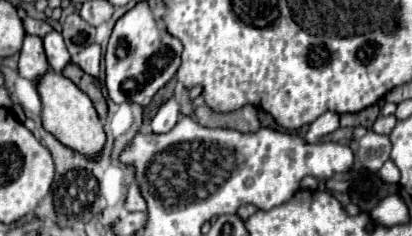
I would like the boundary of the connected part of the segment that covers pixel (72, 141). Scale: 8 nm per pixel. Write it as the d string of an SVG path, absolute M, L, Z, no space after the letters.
M48 72L36 86L40 98L42 98L42 126L48 130L56 140L74 152L86 156L88 160L100 160L102 148L106 144L106 132L102 128L102 122L96 114L96 108L92 100L72 82L66 80L62 74Z

